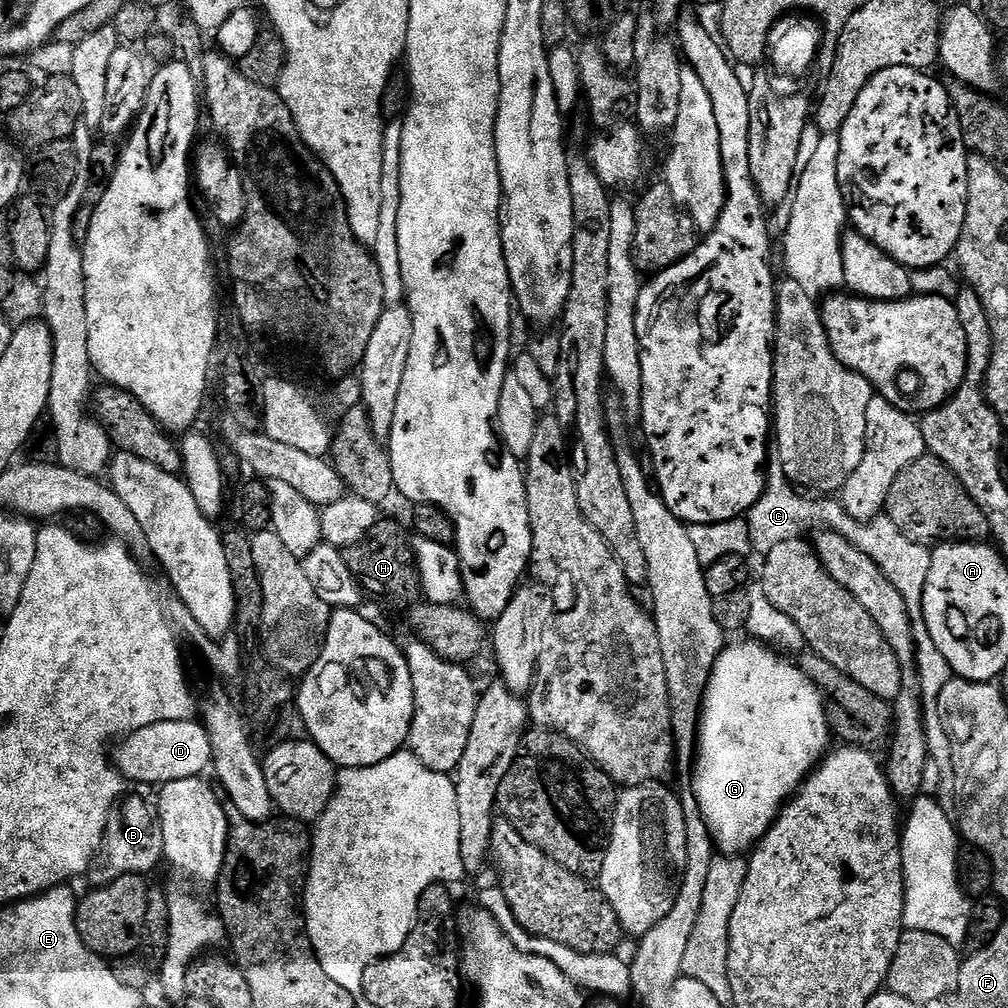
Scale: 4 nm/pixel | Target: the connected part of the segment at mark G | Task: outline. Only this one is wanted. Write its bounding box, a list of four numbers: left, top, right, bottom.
[695,642,834,854]

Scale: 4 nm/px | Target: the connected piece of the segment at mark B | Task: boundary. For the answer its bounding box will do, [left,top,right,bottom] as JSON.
[86,794,164,889]

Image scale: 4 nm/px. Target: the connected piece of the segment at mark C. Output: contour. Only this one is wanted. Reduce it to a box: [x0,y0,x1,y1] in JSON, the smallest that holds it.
[746,462,932,613]

